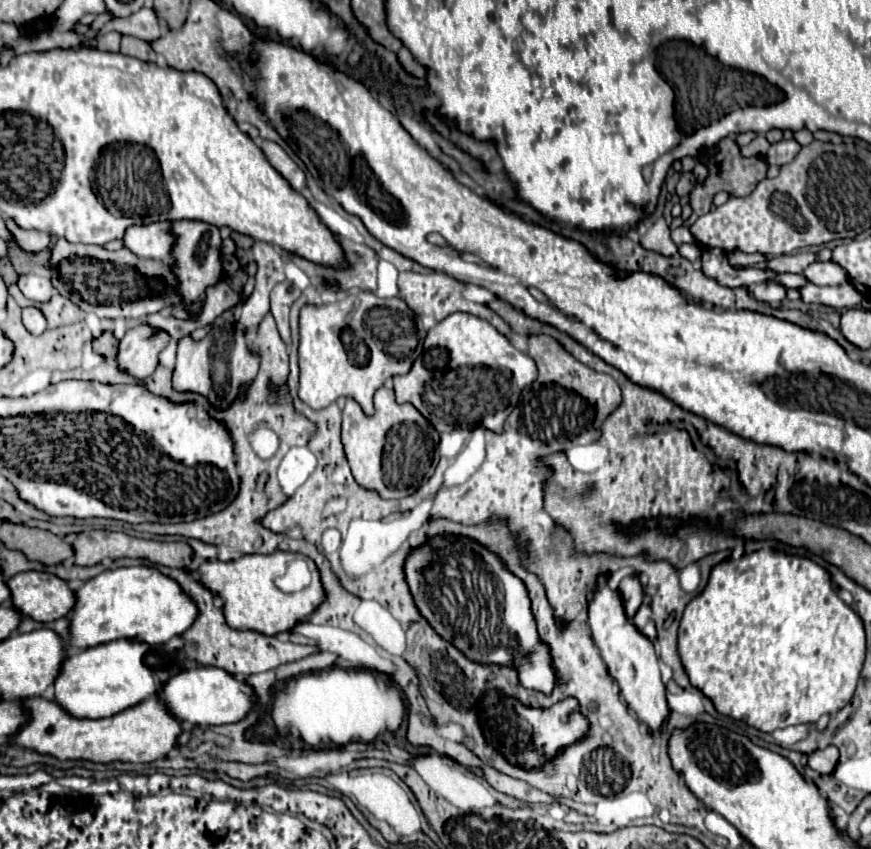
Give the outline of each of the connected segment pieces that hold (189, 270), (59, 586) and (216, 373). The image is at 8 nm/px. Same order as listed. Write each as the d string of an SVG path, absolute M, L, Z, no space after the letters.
M178 221L176 223L176 253L172 253L172 261L176 265L180 277L180 291L190 305L194 317L200 313L204 303L204 289L214 285L222 277L220 267L220 231L216 225L208 225L204 221Z
M26 571L18 573L16 577L8 579L8 587L12 591L12 601L22 615L30 615L32 619L40 623L48 623L60 617L66 617L74 605L76 605L76 593L68 587L68 583L52 573L42 573L42 571Z
M234 309L224 311L212 323L212 331L204 339L192 341L192 335L184 335L184 339L180 341L178 347L180 347L180 351L182 351L182 347L186 347L188 351L194 351L194 353L178 353L174 375L172 375L174 389L176 391L196 391L196 393L208 397L214 407L226 407L228 405L226 401L232 403L232 399L238 395L242 383L250 383L258 373L260 355L250 349L244 329L240 329L240 335L238 335L238 327L234 321Z

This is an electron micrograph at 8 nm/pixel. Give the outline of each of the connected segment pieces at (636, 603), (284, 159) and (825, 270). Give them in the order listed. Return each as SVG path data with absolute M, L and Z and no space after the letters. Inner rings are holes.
M628 575L620 581L618 585L622 597L624 597L624 607L626 607L626 613L628 613L628 619L634 617L634 613L638 611L638 607L642 605L642 599L644 599L644 585L640 583L638 575Z
M262 141L260 143L260 149L264 151L264 155L268 157L268 161L272 163L272 167L296 189L296 191L302 191L306 189L306 175L304 171L290 159L290 155L274 141Z
M816 261L804 269L804 275L814 285L844 285L848 281L848 273L834 261Z

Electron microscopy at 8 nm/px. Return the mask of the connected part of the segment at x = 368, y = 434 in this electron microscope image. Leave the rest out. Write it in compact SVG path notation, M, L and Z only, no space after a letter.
M386 381L374 395L374 407L376 407L376 413L372 417L366 417L362 407L352 399L348 397L346 399L346 405L344 405L344 411L342 411L342 445L344 445L344 453L348 457L348 463L352 467L352 475L354 479L368 487L368 489L376 489L384 499L394 499L398 497L394 493L394 489L388 489L382 481L382 465L380 465L380 459L382 459L382 449L384 449L384 437L388 433L388 429L396 423L402 423L402 421L412 421L416 425L422 427L422 431L436 431L432 429L432 425L428 425L428 421L408 403L400 405L394 401L394 393L392 393L392 383Z

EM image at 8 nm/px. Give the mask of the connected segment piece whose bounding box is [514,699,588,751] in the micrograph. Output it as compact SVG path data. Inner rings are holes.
M564 699L552 709L524 709L518 701L514 701L514 705L522 717L522 723L532 727L536 737L540 737L540 743L548 745L548 749L554 747L558 751L560 747L580 739L588 729L586 719L578 713L576 699ZM562 717L568 719L562 721Z

